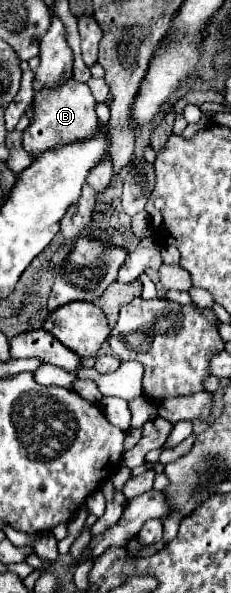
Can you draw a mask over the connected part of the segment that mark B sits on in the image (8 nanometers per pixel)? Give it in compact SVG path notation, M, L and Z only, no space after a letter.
M66 79L64 83L56 87L42 87L40 91L34 91L30 109L34 113L32 123L24 131L24 149L32 155L38 155L42 151L48 151L56 145L74 143L78 139L86 139L92 135L92 131L98 125L96 111L94 111L94 97L86 83L80 83L76 79Z

